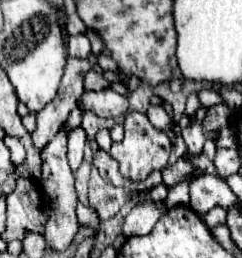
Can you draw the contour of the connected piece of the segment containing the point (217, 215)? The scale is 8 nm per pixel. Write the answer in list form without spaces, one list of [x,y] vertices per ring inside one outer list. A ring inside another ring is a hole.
[[[214,207],[214,209],[210,209],[208,213],[204,213],[204,215],[200,215],[200,217],[202,217],[202,221],[204,221],[204,225],[206,225],[208,229],[214,229],[216,225],[222,225],[222,223],[226,221],[226,209]]]

